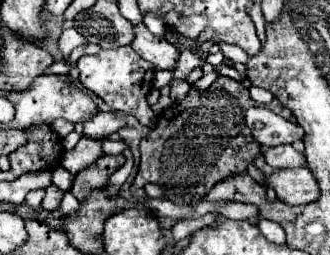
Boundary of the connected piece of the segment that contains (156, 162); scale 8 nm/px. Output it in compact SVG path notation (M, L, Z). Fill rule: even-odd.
M218 76L206 92L190 88L190 94L182 102L176 102L174 108L160 114L156 128L140 142L142 162L130 186L132 196L138 202L146 202L148 196L144 194L144 186L158 184L164 188L166 200L196 204L214 184L244 174L256 154L260 154L260 148L244 122L244 112L250 106L254 106L254 100L250 98L248 88L226 76Z

